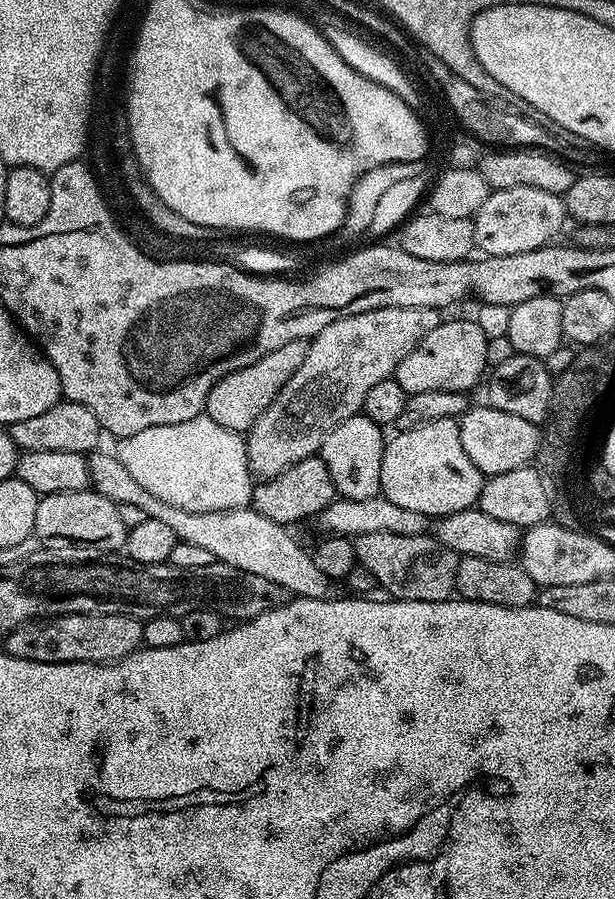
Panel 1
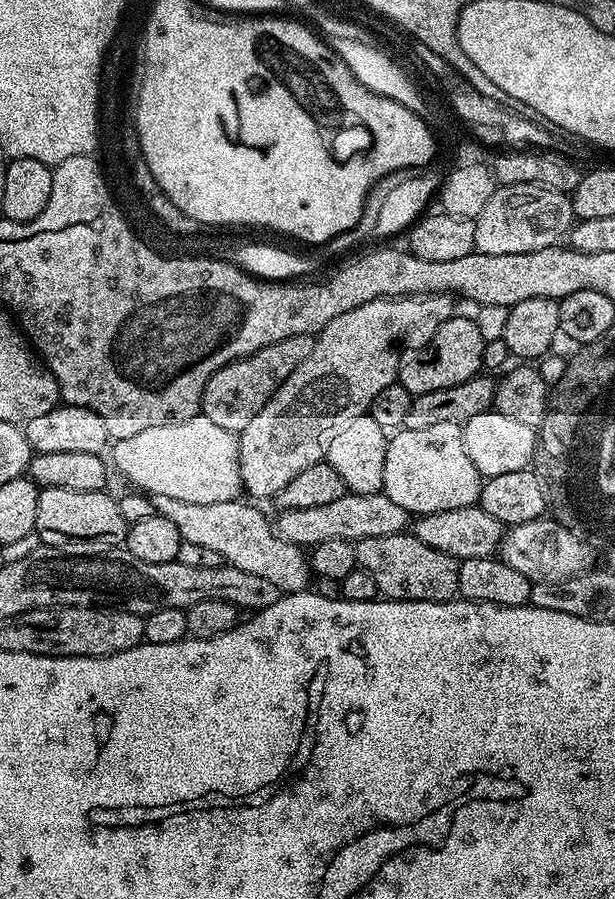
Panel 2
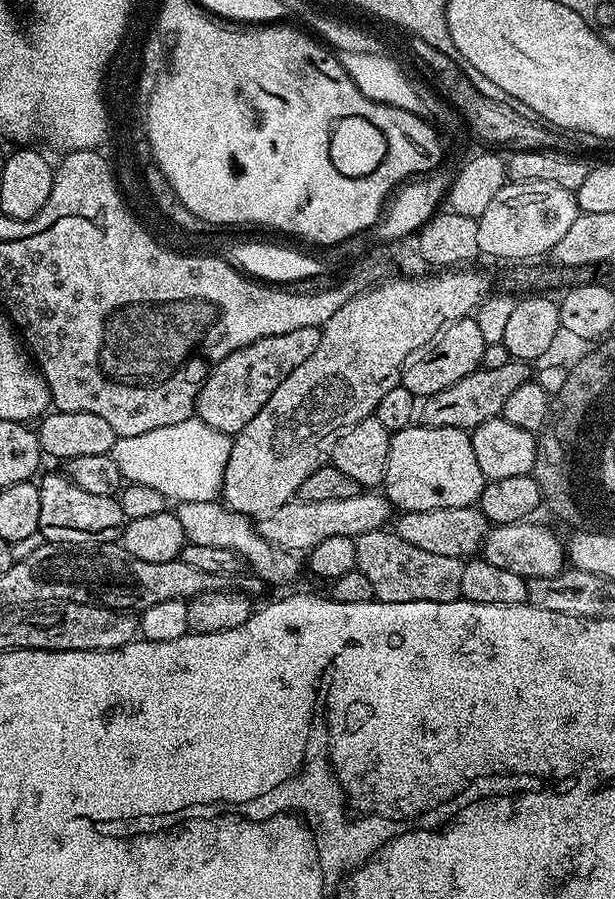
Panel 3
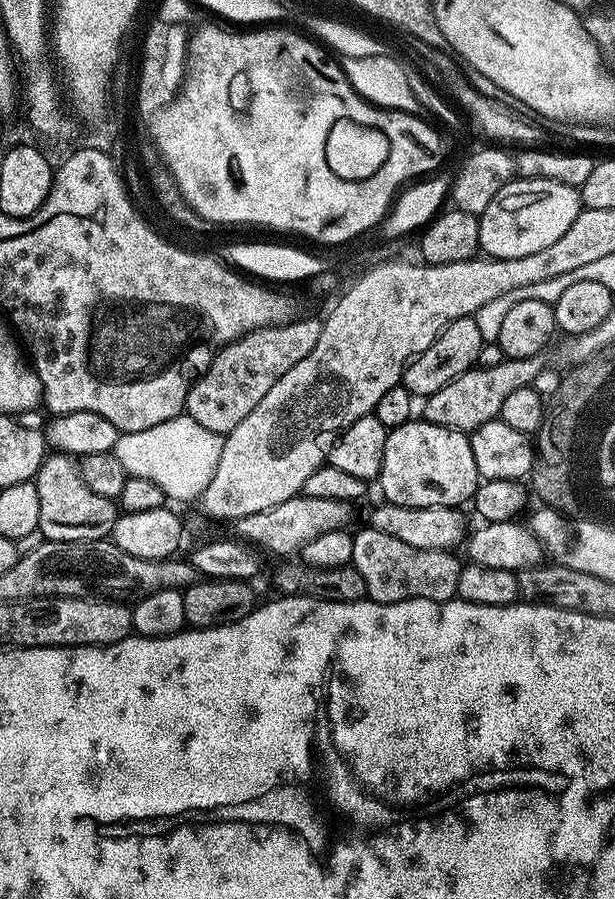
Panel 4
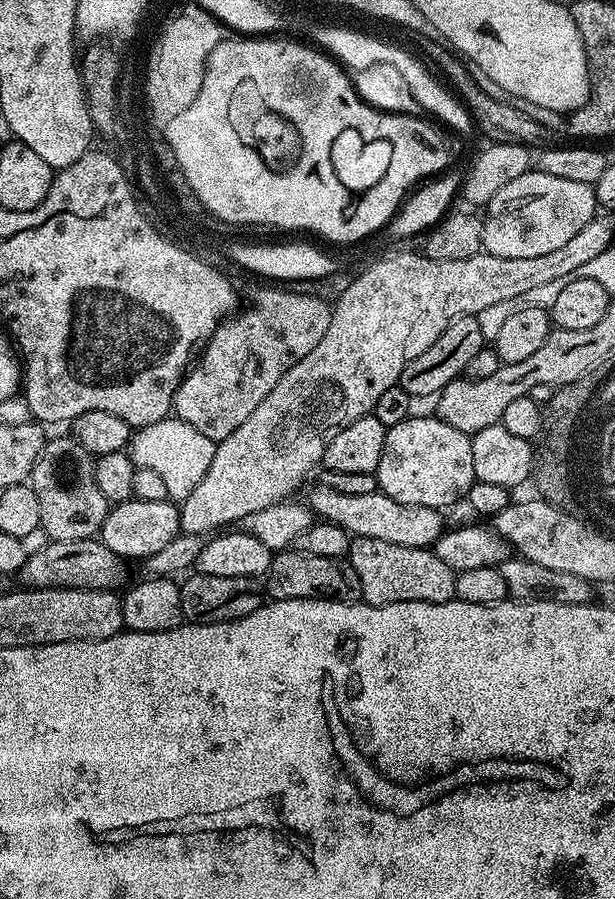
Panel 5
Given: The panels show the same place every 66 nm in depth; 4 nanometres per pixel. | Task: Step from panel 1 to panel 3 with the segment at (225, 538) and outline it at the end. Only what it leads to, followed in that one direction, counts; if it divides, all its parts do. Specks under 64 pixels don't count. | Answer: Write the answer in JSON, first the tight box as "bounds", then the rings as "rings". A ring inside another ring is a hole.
{"bounds":[174,500,298,585],"rings":[[[182,500],[174,508],[178,522],[182,522],[182,530],[187,543],[198,546],[222,546],[224,550],[235,552],[244,562],[251,567],[251,573],[268,585],[288,582],[295,578],[298,572],[298,558],[290,551],[283,550],[266,540],[259,533],[257,525],[249,517],[240,512],[231,512],[228,508],[221,506],[214,500]]]}

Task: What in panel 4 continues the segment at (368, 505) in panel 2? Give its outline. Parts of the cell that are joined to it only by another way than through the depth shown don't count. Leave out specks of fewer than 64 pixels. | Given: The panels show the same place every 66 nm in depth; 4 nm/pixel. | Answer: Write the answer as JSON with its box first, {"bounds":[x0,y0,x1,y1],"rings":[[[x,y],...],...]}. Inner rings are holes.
{"bounds":[235,494,347,558],"rings":[[[301,494],[279,503],[268,511],[259,511],[258,514],[250,514],[236,520],[235,535],[255,547],[260,546],[280,556],[276,558],[292,558],[297,555],[300,546],[313,538],[318,538],[319,534],[343,527],[346,511],[347,505],[334,499],[310,498]]]}

